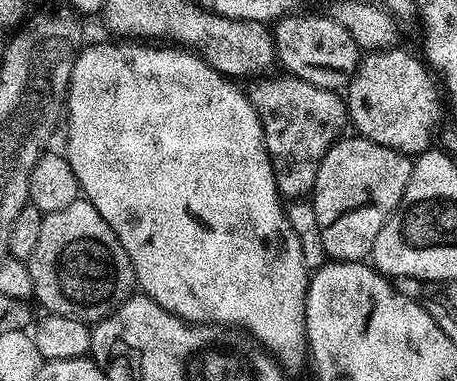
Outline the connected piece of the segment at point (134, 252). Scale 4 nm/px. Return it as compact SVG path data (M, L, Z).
M112 41L116 43L96 43L93 47L85 46L77 55L74 61L74 69L72 76L68 82L68 98L66 100L66 127L68 123L68 151L66 150L66 158L70 169L74 169L74 177L78 177L78 185L82 192L83 198L94 205L94 209L98 209L98 213L102 213L102 217L106 221L106 225L110 225L110 229L114 229L114 233L118 237L118 241L122 241L122 249L126 249L126 253L130 257L130 261L134 265L134 273L136 274L136 282L139 290L148 298L152 299L158 305L162 305L162 309L166 309L170 313L179 316L180 319L186 319L190 323L219 323L221 325L237 325L244 327L251 334L258 336L276 355L276 357L286 365L288 363L305 362L306 359L306 297L308 296L308 281L310 278L310 269L306 265L306 261L302 261L302 245L298 245L298 237L294 233L294 229L288 220L287 210L282 206L282 196L278 188L276 188L276 170L272 167L272 158L268 156L268 151L264 147L264 130L260 124L260 117L256 112L256 106L252 103L249 92L243 91L241 84L237 80L223 75L221 71L214 68L196 51L189 49L184 45L168 45L170 47L158 46L152 41Z

